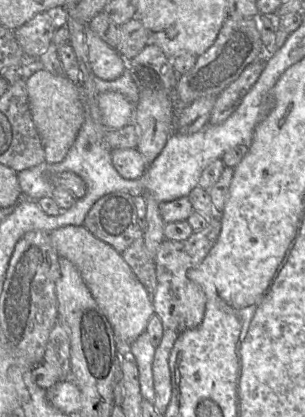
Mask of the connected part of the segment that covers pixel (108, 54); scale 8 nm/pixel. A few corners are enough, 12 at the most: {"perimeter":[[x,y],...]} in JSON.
{"perimeter":[[88,25],[88,58],[94,75],[120,77],[127,61]]}

